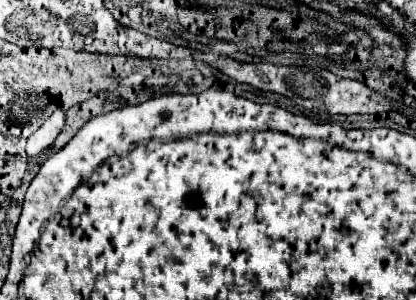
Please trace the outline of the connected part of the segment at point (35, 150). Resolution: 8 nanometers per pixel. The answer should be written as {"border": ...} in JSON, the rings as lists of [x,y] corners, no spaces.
{"border":[[[56,110],[30,138],[26,144],[26,154],[32,158],[36,154],[40,154],[42,150],[46,150],[48,146],[52,146],[52,142],[56,140],[56,136],[60,134],[64,126],[64,112]]]}

